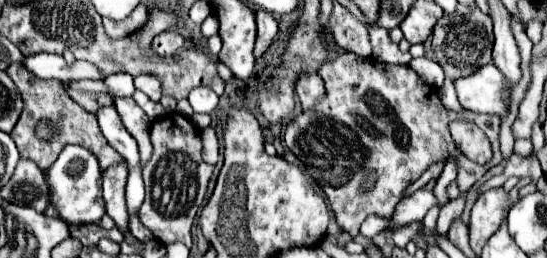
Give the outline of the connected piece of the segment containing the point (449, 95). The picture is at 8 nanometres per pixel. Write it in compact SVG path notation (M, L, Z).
M446 78L443 86L439 88L439 96L441 96L441 102L445 102L445 106L449 106L449 110L453 110L453 112L461 112L463 108L461 104L459 104L454 88L454 80Z

